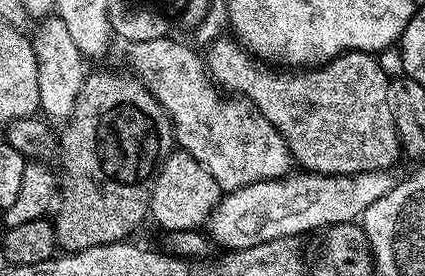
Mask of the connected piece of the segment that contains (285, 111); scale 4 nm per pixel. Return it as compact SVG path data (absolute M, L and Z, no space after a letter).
M233 37L218 39L210 47L210 52L205 52L206 70L210 72L211 79L223 92L233 93L235 96L248 99L262 114L268 117L268 121L276 128L283 137L286 138L286 148L290 150L293 162L298 163L303 172L315 175L356 175L358 173L368 173L369 171L388 171L395 166L398 155L403 154L403 149L398 144L398 134L396 125L392 121L392 109L388 107L388 85L390 79L381 68L379 60L369 51L346 51L343 55L337 55L335 59L328 63L323 63L320 67L309 69L271 69L265 62L259 61L249 51L245 50L241 43Z

